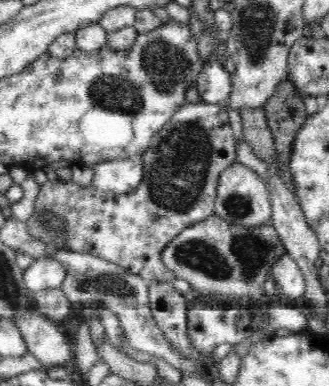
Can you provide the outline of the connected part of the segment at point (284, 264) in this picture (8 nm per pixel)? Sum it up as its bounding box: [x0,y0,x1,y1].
[270,253,305,300]

